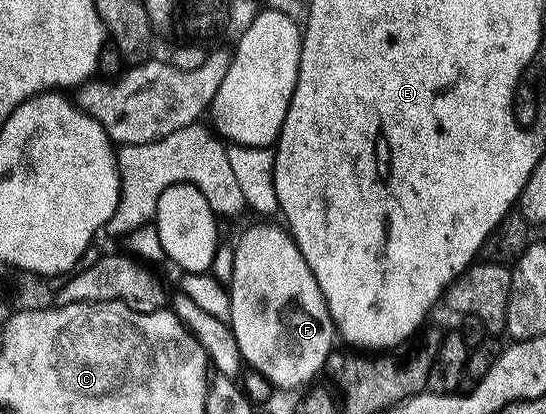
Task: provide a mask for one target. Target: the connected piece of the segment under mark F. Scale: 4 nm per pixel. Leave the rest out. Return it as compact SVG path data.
M252 226L234 246L232 295L232 335L240 349L240 357L253 371L271 382L277 391L307 387L312 377L323 371L328 355L333 353L334 327L326 300L314 280L314 272L306 264L298 244L287 229L276 226Z

